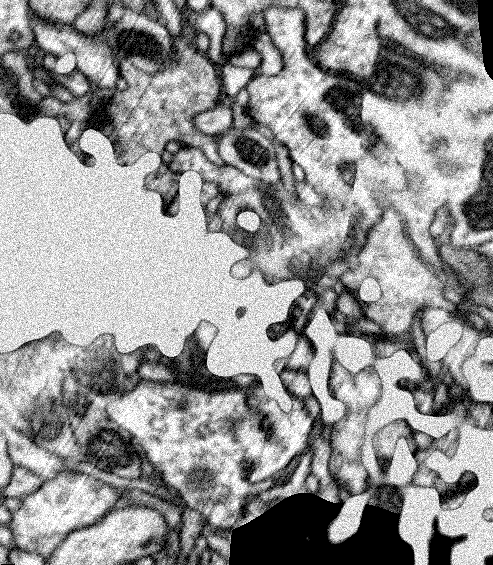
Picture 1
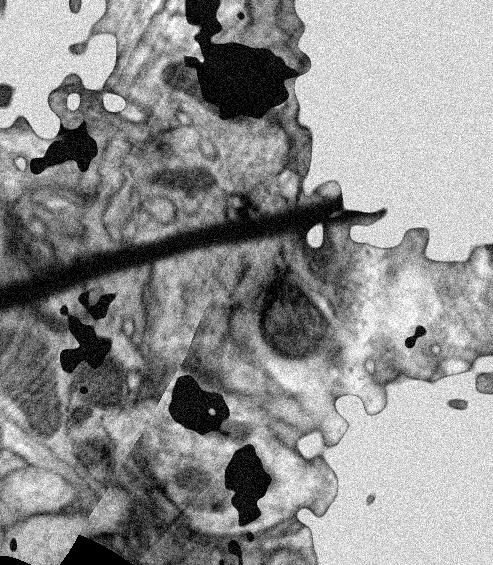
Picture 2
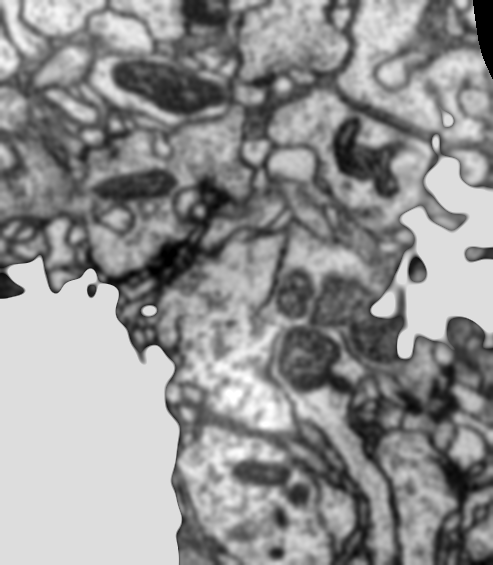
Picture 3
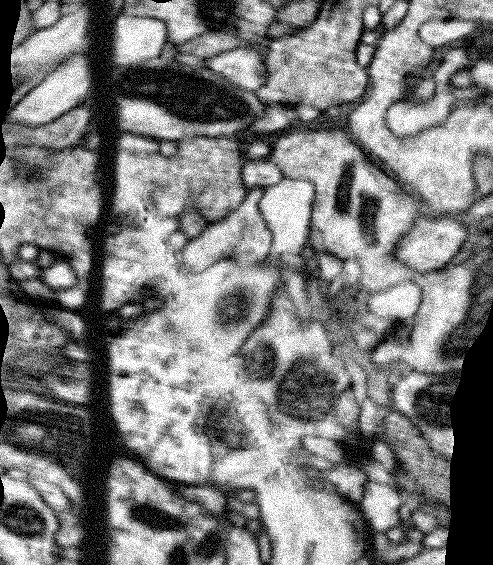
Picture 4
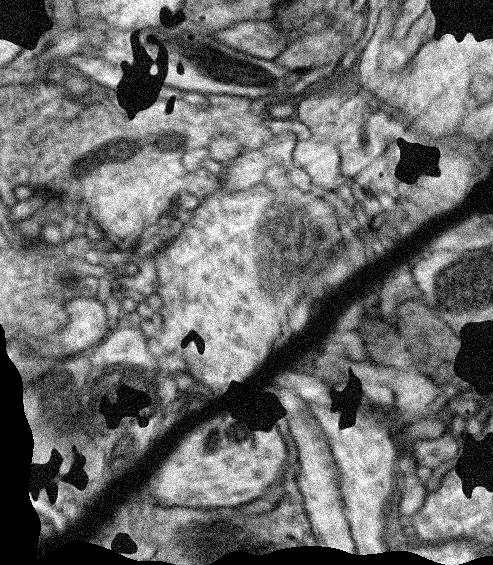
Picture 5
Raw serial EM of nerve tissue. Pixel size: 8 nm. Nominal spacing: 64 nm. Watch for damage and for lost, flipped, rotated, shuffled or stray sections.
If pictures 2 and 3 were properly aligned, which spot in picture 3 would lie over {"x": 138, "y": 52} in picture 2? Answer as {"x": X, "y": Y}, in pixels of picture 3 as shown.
{"x": 85, "y": 46}

